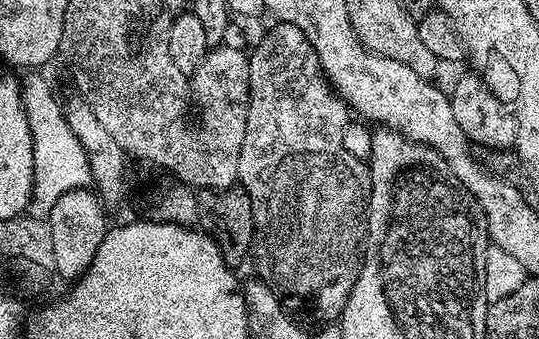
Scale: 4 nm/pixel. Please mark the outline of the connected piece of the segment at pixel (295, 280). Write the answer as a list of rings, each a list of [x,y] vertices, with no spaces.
[[[281,21],[275,22],[273,25],[275,27],[255,45],[254,52],[251,50],[248,55],[250,60],[250,104],[247,109],[247,123],[244,125],[244,139],[240,148],[238,167],[237,182],[242,190],[248,193],[248,197],[252,201],[252,217],[254,218],[252,263],[254,259],[254,267],[258,270],[259,280],[264,281],[274,290],[276,297],[287,311],[291,313],[303,311],[304,314],[311,315],[314,319],[334,321],[341,316],[344,305],[358,280],[358,273],[362,269],[366,237],[366,212],[370,205],[370,169],[363,160],[348,153],[344,138],[344,132],[348,127],[346,102],[326,82],[326,76],[322,74],[322,66],[316,57],[316,49],[312,49],[308,37],[304,37],[304,33],[300,33],[300,29],[296,29],[296,25],[288,25]]]

